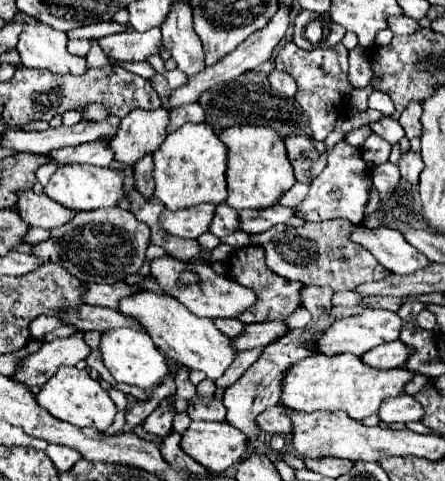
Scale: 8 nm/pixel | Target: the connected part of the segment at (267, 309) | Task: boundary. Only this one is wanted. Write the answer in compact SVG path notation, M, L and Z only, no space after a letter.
M252 244L248 248L238 248L232 254L232 258L228 258L228 276L232 276L232 280L236 280L238 284L252 288L258 296L258 304L254 304L254 308L250 308L250 312L244 312L244 316L240 316L240 320L244 324L266 322L266 320L286 320L296 308L302 306L302 288L304 288L304 284L290 282L290 280L274 274L266 266L266 252L264 252L262 246Z

